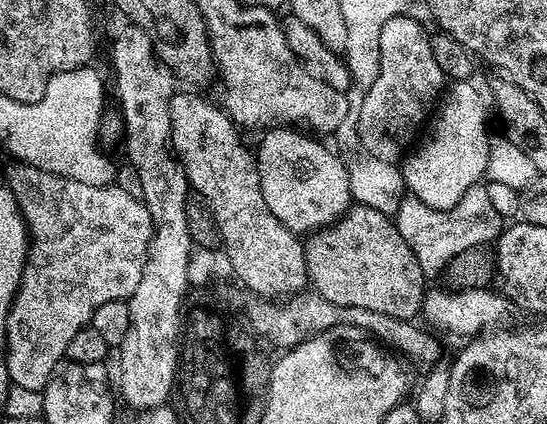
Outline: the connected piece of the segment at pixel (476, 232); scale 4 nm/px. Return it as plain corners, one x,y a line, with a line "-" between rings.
479,184
470,188
451,210
428,208
428,204
413,196
403,199
396,215
396,225
408,248
412,248
423,274
441,275
448,263
460,256
465,247
475,246
473,239
463,239
464,236
490,236
494,240
502,233
502,214
494,207
494,198
484,187

